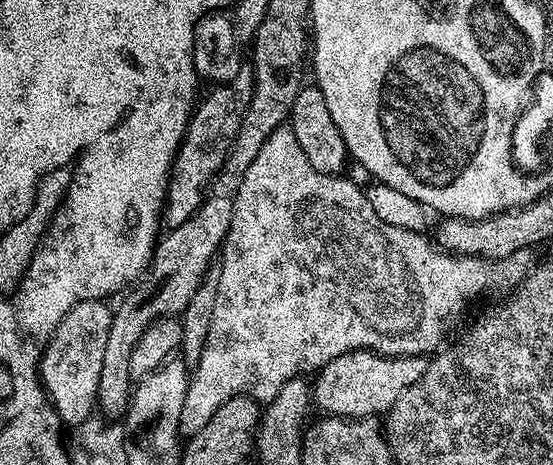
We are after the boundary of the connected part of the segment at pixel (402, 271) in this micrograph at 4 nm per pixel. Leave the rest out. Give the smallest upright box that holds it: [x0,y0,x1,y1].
[181,126,534,438]

